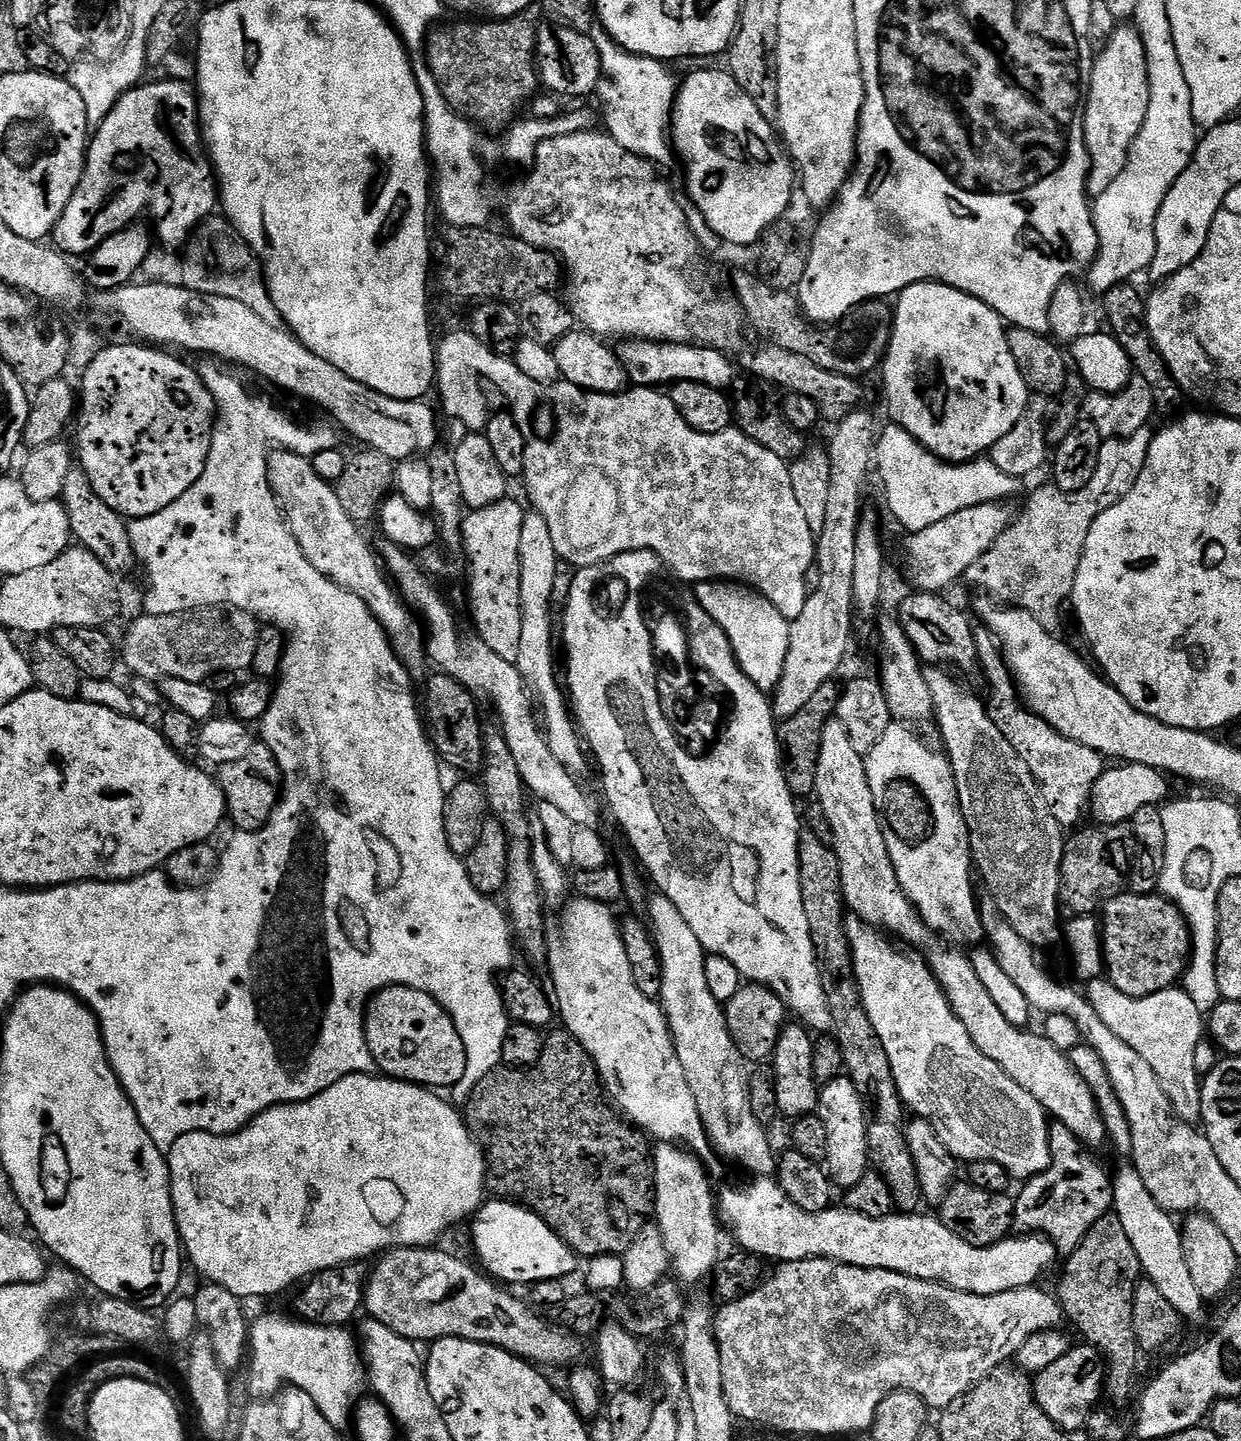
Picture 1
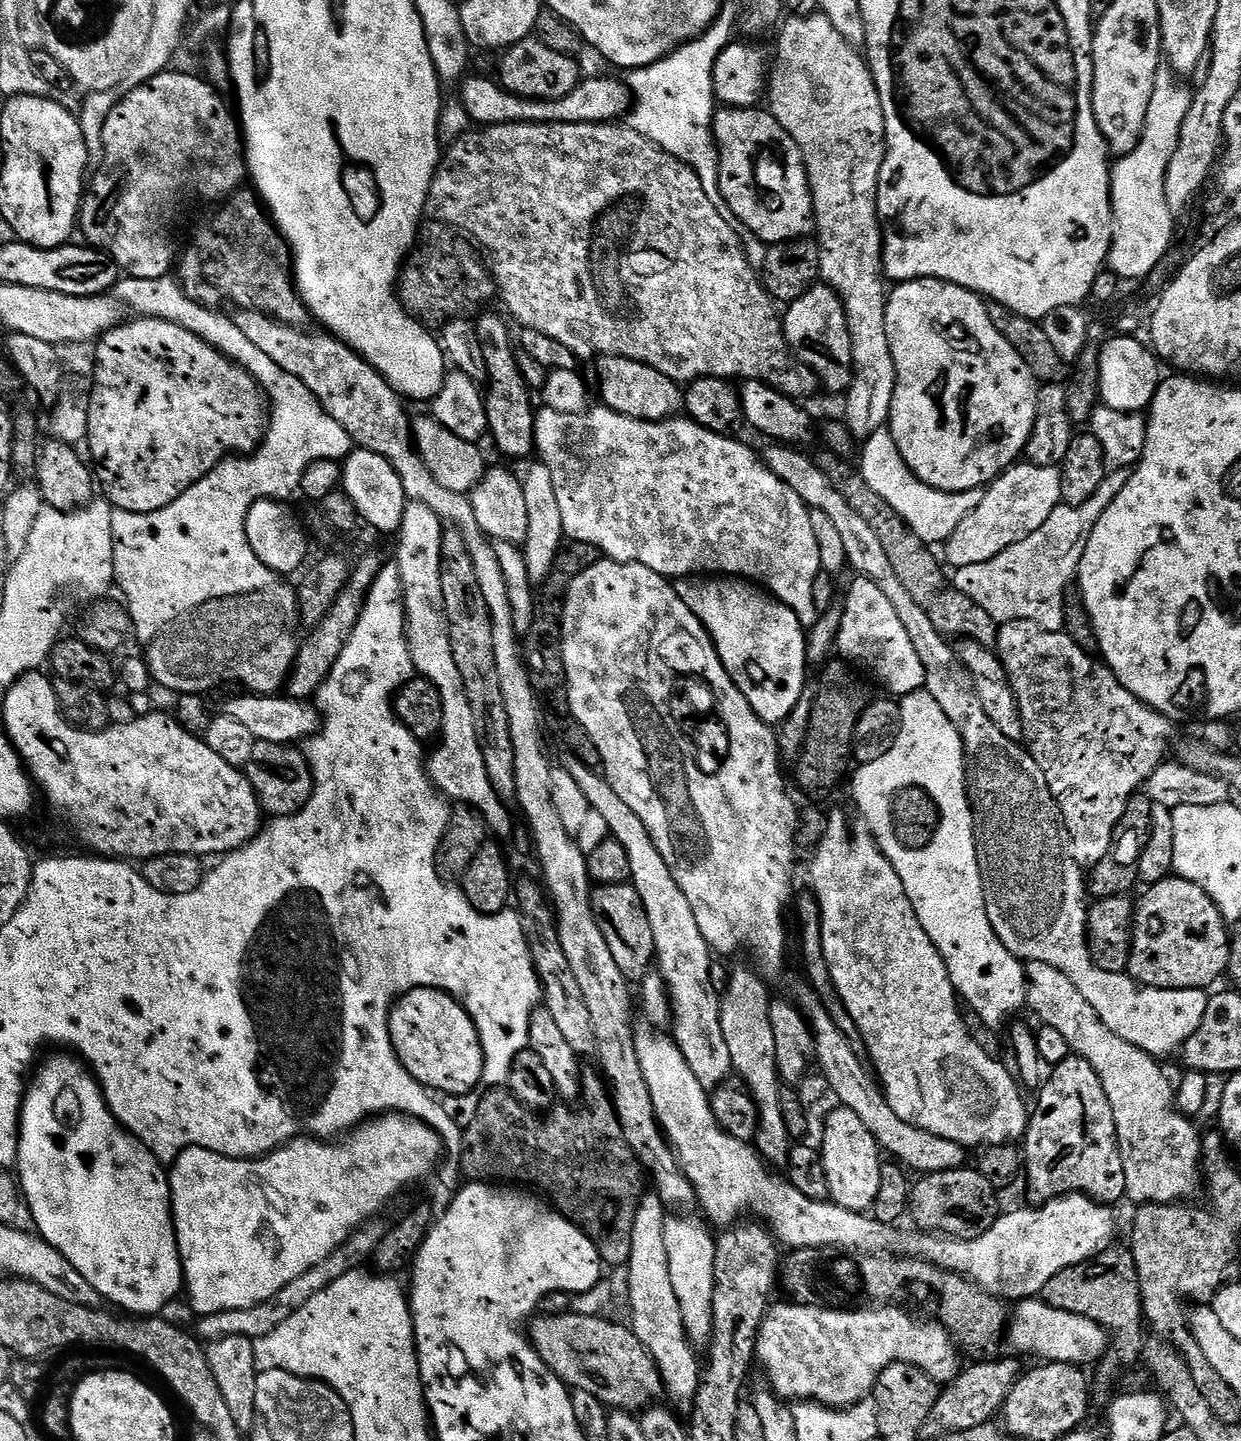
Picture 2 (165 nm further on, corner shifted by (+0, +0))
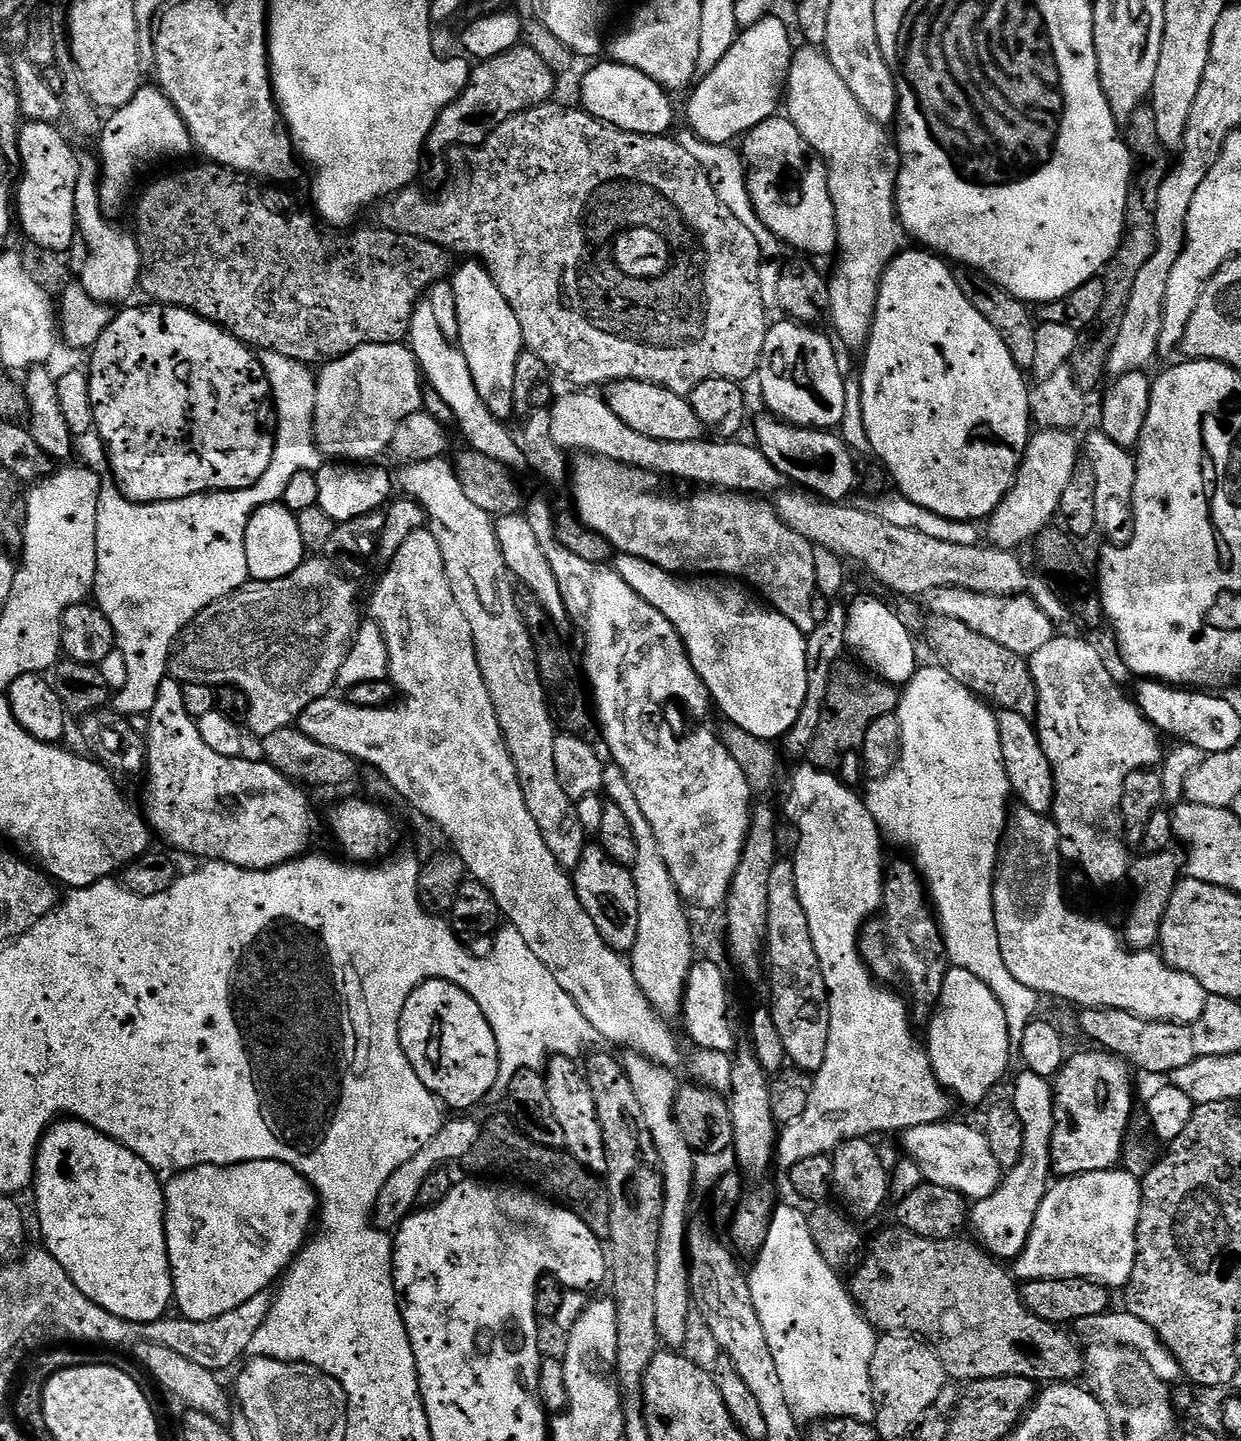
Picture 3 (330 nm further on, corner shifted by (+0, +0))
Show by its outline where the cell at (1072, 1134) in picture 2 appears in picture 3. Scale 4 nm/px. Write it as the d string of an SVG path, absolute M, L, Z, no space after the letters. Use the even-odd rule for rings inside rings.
M1091 1051L1076 1052L1073 1056L1071 1053L1054 1077L1051 1171L1060 1178L1106 1172L1115 1169L1122 1160L1128 1118L1132 1114L1133 1073L1121 1056Z

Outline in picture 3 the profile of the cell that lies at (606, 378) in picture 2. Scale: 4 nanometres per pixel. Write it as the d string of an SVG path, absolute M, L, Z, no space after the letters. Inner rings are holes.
M613 380L607 385L606 392L610 410L618 414L618 418L630 426L630 430L638 430L638 434L646 438L666 442L694 442L705 435L698 414L694 414L688 399L677 392L641 380Z

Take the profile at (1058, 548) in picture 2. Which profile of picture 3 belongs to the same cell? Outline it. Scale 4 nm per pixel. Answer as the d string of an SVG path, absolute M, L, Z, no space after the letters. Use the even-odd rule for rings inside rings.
M936 588L927 593L928 612L954 618L958 622L966 622L970 630L978 630L990 642L998 642L998 646L1006 646L1006 650L1014 650L1014 654L1031 658L1054 635L1054 622L1042 611L1031 595L991 596L981 592L971 592L965 588Z

